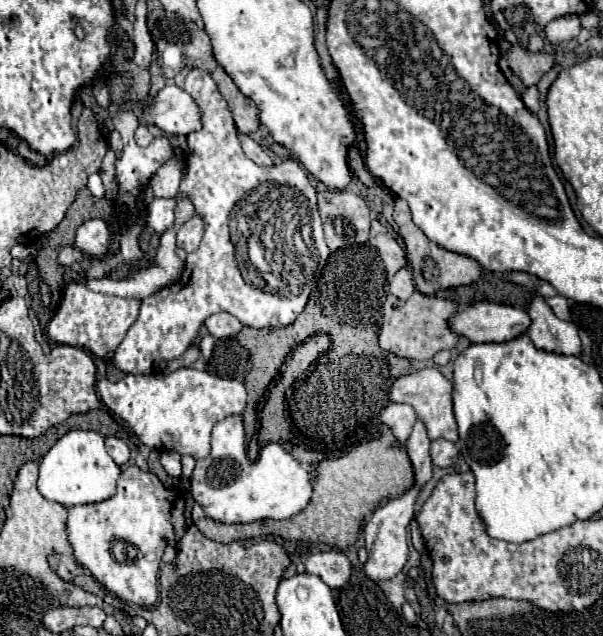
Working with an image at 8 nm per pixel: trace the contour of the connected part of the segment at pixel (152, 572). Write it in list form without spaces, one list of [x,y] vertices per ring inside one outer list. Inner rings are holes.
[[[128,466],[118,478],[116,494],[98,504],[74,506],[68,510],[68,540],[74,548],[76,560],[90,568],[92,576],[120,600],[152,608],[158,600],[158,570],[164,548],[176,546],[186,534],[186,500],[166,488],[158,476],[138,466]],[[116,540],[138,548],[134,560],[120,560],[114,556]]]

